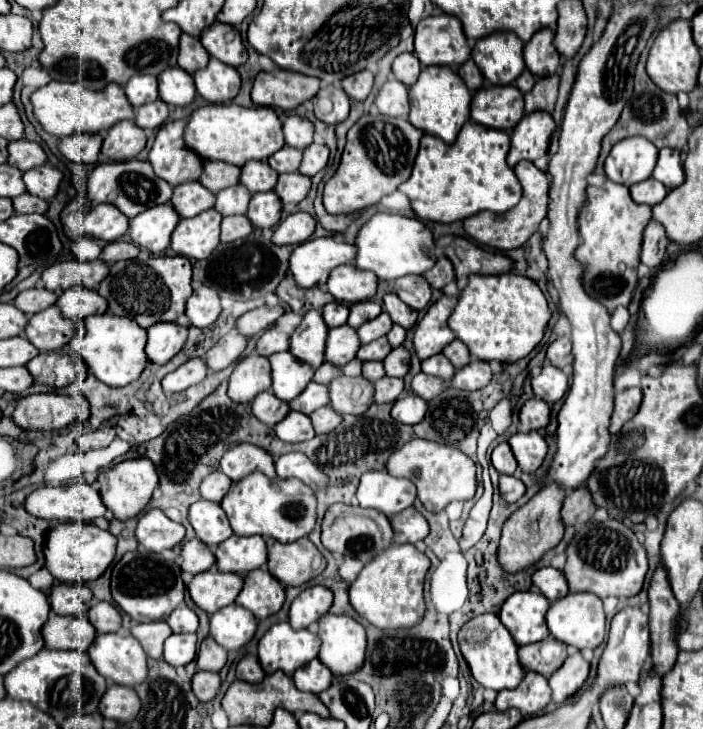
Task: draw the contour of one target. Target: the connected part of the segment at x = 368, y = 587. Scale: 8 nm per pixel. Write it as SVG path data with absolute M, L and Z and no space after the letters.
M391 544L383 554L377 554L363 566L357 580L349 586L349 600L355 612L379 628L411 628L423 612L423 580L429 568L429 558L413 544Z

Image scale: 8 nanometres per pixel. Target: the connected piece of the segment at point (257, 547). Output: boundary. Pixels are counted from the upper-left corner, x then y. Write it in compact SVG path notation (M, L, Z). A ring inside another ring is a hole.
M231 536L215 550L221 572L245 574L267 562L267 548L261 536Z

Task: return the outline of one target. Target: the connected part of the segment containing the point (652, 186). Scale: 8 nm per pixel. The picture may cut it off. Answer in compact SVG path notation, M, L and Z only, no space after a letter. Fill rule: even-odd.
M647 178L639 184L633 184L629 190L631 190L631 198L637 204L649 204L649 206L659 204L667 194L665 186L661 182L657 182L655 178Z

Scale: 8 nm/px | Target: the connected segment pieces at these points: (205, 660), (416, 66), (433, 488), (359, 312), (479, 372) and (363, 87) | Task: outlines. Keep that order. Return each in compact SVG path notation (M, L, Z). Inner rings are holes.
M211 636L205 638L197 654L197 670L219 672L227 662L227 650L223 650Z
M403 52L393 62L393 74L405 86L415 84L419 78L419 72L421 72L421 62L413 52Z
M411 440L395 450L387 462L387 472L393 476L409 478L417 486L417 498L431 512L441 512L453 500L469 500L475 496L475 462L461 450L435 444L431 440Z
M365 300L365 302L357 302L351 306L351 314L347 324L353 328L359 328L361 324L377 318L381 314L381 304L373 302L373 300Z
M471 360L467 366L455 370L455 376L451 378L453 388L459 390L479 390L487 386L491 380L491 368L483 360Z
M361 70L359 74L351 74L351 78L343 78L341 84L351 100L365 100L373 88L373 74Z

